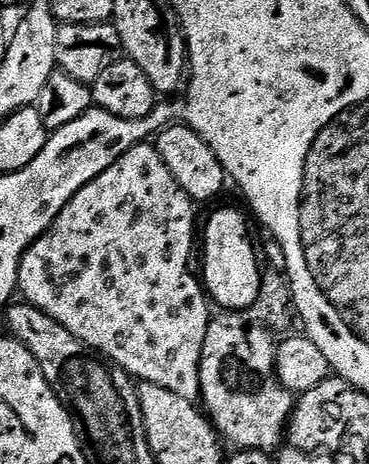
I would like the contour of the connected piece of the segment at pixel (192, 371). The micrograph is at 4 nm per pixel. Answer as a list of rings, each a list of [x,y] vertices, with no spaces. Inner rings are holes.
[[[148,141],[139,143],[138,146],[130,148],[122,157],[118,157],[118,161],[110,165],[110,169],[106,169],[98,177],[94,177],[94,181],[87,183],[68,202],[66,209],[58,213],[58,217],[52,222],[47,233],[30,245],[28,252],[20,259],[19,294],[33,307],[46,313],[66,329],[70,329],[70,333],[74,333],[74,337],[78,337],[78,341],[85,348],[99,353],[105,360],[127,371],[133,380],[153,383],[162,389],[170,389],[170,393],[178,393],[178,397],[183,399],[199,400],[200,358],[210,322],[210,316],[208,316],[210,300],[201,280],[197,276],[195,279],[191,269],[188,268],[188,258],[192,255],[192,230],[196,227],[196,215],[192,210],[194,210],[192,198],[178,185],[178,181],[174,181],[170,169],[166,169],[155,146]]]

